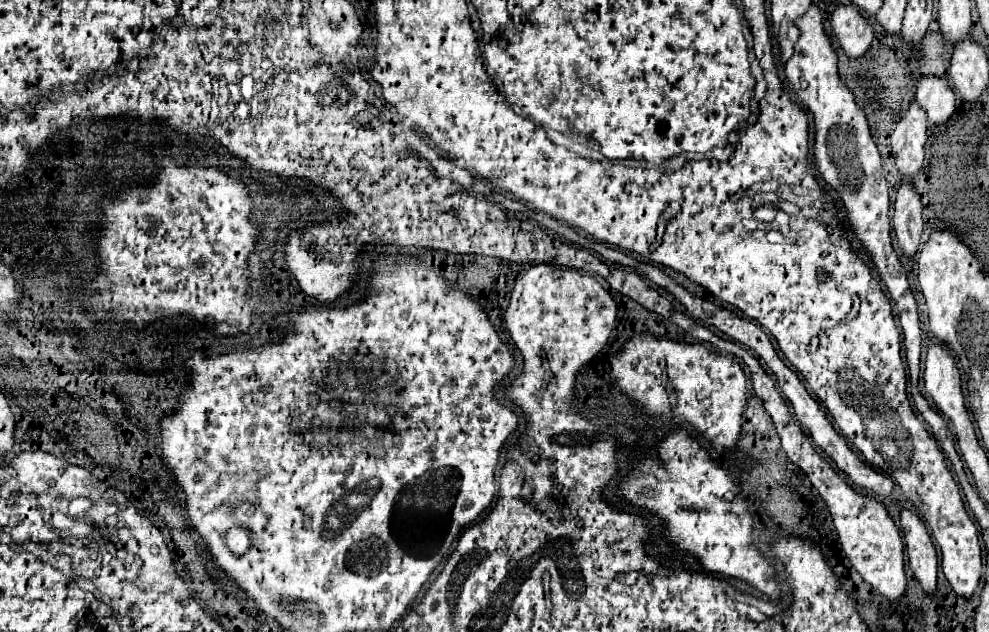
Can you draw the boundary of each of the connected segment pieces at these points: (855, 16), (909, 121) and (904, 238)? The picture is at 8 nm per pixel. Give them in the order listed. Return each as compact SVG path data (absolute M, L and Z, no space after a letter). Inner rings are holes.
M852 3L840 5L832 13L832 27L836 41L850 59L862 57L874 39L874 29L870 19L864 17Z
M912 101L906 115L896 125L892 133L892 151L896 165L906 181L916 177L924 165L924 145L926 145L926 111Z
M902 183L898 187L892 223L894 223L898 245L902 247L904 255L914 257L920 245L924 221L922 221L920 195L916 193L912 183Z

